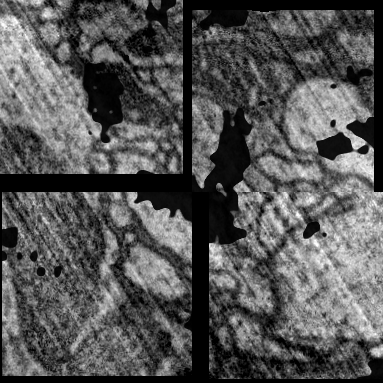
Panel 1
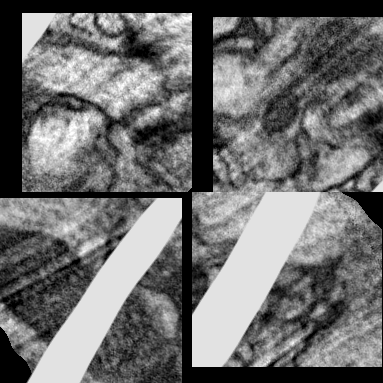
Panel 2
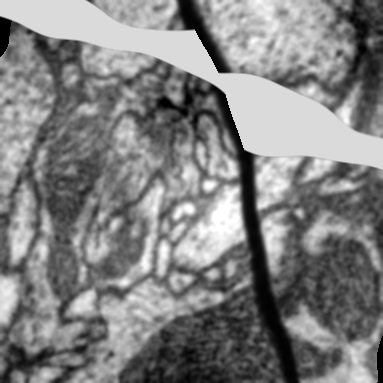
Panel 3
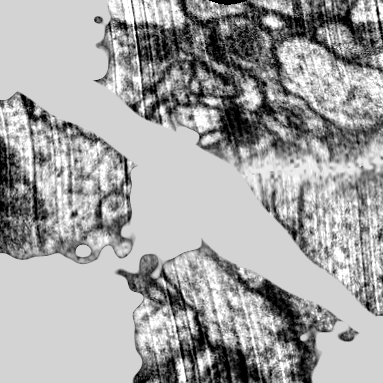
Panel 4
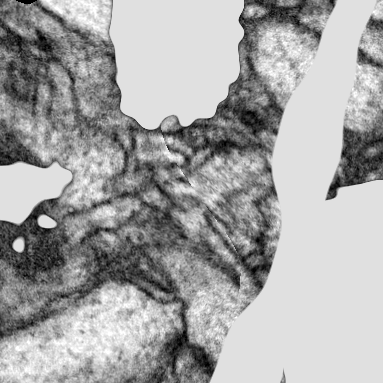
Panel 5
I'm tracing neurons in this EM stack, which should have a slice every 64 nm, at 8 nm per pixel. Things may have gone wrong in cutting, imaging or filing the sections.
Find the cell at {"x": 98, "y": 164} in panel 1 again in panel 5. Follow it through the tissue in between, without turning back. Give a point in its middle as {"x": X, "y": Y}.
{"x": 127, "y": 183}

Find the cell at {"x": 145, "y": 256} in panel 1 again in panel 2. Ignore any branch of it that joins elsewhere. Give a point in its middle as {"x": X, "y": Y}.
{"x": 59, "y": 143}

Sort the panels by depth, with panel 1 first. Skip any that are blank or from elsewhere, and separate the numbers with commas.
1, 3, 2, 4, 5

